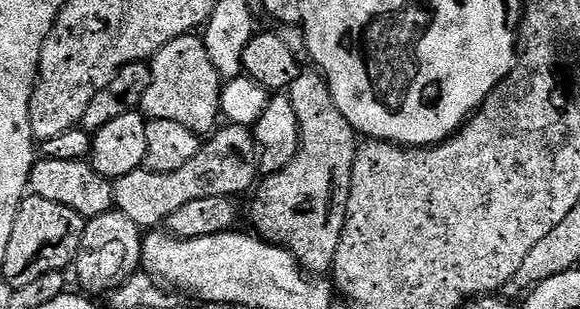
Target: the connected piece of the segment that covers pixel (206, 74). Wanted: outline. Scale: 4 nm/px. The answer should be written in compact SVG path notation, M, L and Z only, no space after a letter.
M193 33L168 42L152 57L150 69L150 88L143 97L140 110L147 120L172 119L201 137L217 128L222 115L220 101L223 84L201 36Z

